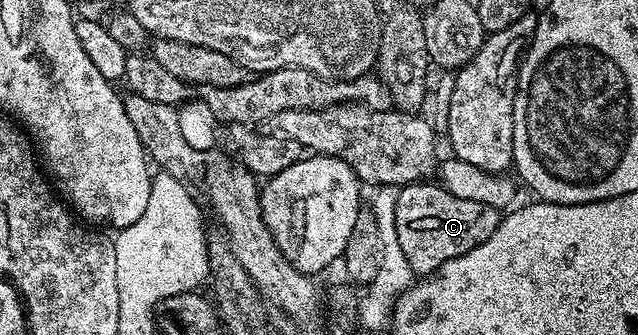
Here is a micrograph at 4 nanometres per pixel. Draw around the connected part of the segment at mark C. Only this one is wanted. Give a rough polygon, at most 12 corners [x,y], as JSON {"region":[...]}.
{"region":[[440,183],[400,189],[390,225],[416,275],[494,235],[502,213]]}

